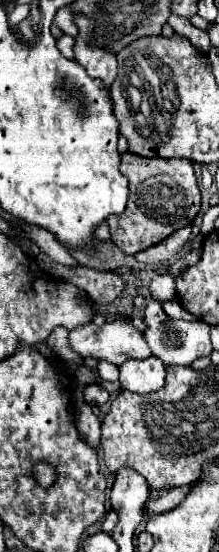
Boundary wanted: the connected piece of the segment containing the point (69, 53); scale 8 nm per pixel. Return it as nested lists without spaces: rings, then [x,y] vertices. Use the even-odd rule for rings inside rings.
[[[61,36],[61,38],[57,40],[57,50],[59,50],[65,58],[71,58],[71,60],[75,60],[75,58],[73,58],[73,46],[75,46],[75,40],[69,38],[69,36]]]

